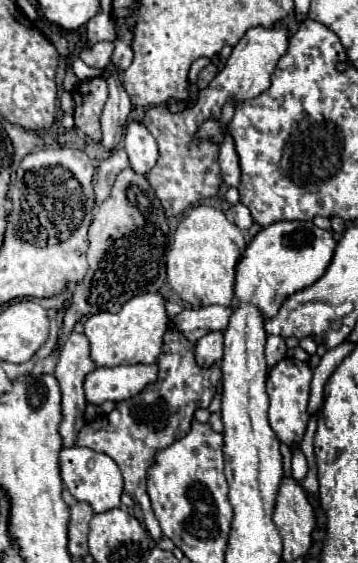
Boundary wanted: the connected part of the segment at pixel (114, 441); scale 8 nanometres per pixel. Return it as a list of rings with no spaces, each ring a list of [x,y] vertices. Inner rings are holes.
[[[167,329],[165,345],[159,355],[157,381],[139,395],[115,403],[115,409],[109,415],[85,423],[85,427],[79,433],[79,441],[77,441],[79,447],[89,447],[93,451],[105,453],[119,465],[125,479],[125,491],[141,505],[145,527],[155,541],[159,541],[163,533],[151,513],[151,505],[147,497],[147,487],[145,487],[147,465],[151,465],[151,457],[155,455],[155,451],[171,445],[175,439],[187,433],[193,419],[193,411],[197,407],[209,407],[219,377],[221,377],[221,369],[217,365],[209,369],[199,367],[193,357],[193,345],[187,343],[183,337],[179,337],[175,329]],[[95,423],[101,423],[97,431],[95,431]]]

